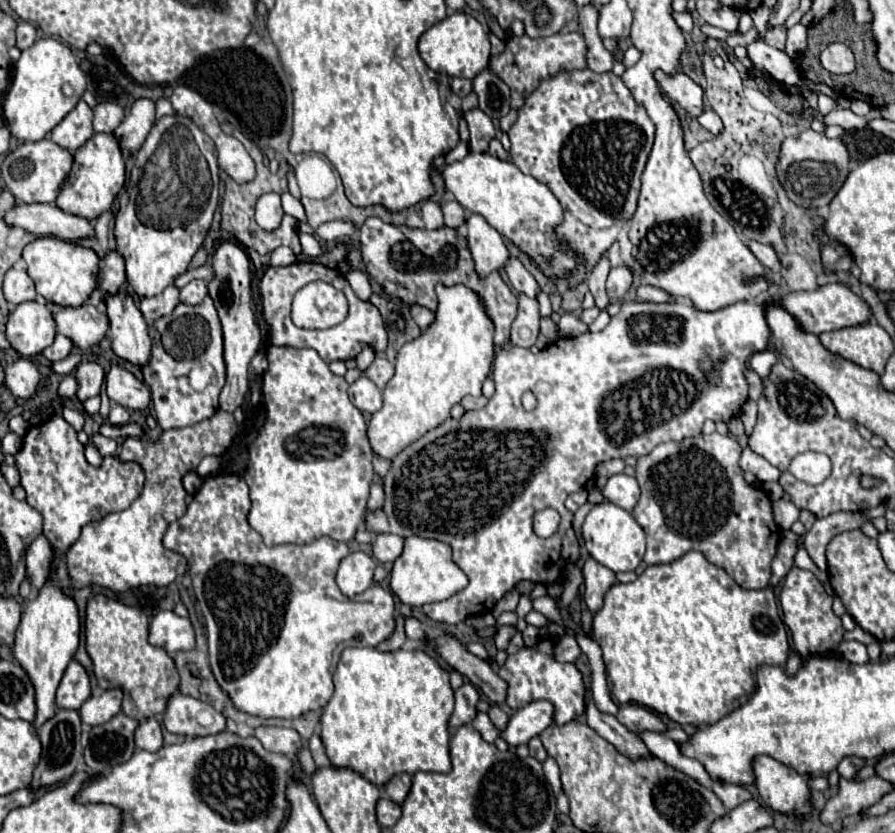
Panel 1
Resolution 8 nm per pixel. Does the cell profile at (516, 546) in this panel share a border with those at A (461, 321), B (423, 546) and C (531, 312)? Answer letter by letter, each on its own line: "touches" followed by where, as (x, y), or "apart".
A: touches (420, 438)
B: touches (452, 561)
C: touches (517, 345)

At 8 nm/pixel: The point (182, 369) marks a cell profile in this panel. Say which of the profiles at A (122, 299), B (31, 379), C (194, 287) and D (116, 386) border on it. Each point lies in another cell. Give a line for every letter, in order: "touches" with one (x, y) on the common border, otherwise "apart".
A: touches (152, 345)
B: apart
C: touches (195, 303)
D: touches (149, 390)

